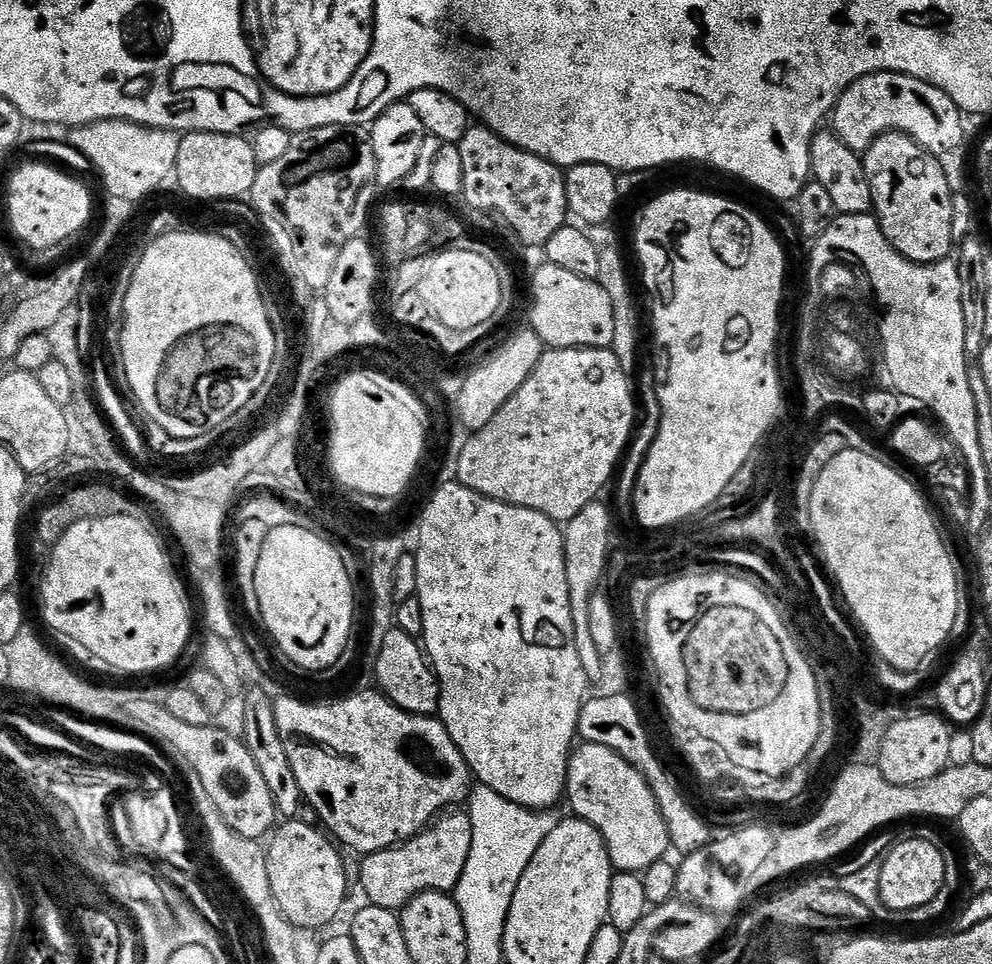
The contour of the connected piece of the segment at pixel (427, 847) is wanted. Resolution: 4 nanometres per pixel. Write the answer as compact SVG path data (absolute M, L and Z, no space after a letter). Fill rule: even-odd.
M448 810L412 839L381 852L369 852L360 864L360 888L369 905L399 913L412 899L423 892L451 893L466 858L470 858L472 827L467 811Z

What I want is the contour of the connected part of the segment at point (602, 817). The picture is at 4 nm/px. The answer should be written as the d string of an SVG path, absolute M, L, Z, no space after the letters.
M584 742L568 757L566 804L572 807L571 815L575 819L590 822L590 826L600 831L615 871L643 874L648 867L654 866L669 855L668 827L654 798L654 790L648 785L647 778L633 764L626 762L626 758L622 758L606 746Z

